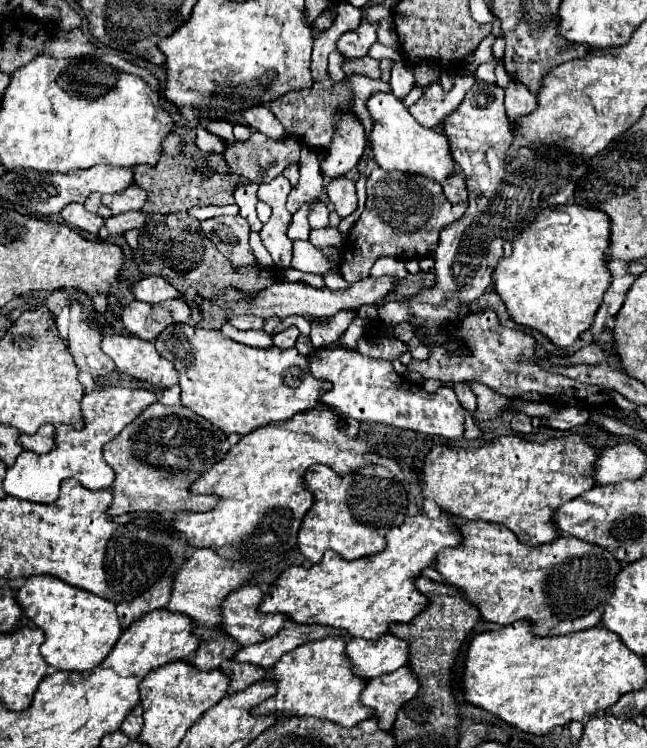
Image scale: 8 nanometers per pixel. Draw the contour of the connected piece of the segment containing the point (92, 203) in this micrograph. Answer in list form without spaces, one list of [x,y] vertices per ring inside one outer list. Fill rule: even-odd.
[[[94,193],[94,195],[90,195],[88,199],[86,199],[86,203],[84,203],[84,207],[88,209],[88,211],[92,211],[92,213],[98,213],[98,215],[102,215],[102,217],[108,217],[108,213],[104,213],[106,211],[106,207],[102,205],[102,195],[98,195],[98,193]]]

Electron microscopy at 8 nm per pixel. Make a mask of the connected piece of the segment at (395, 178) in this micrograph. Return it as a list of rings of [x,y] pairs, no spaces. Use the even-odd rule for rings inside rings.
[[[380,167],[368,175],[366,193],[366,209],[340,247],[340,275],[348,283],[368,277],[370,267],[382,255],[398,259],[422,259],[434,255],[440,229],[458,221],[468,207],[468,201],[456,205],[450,203],[444,197],[442,187],[424,175],[402,175],[400,171],[386,173]]]

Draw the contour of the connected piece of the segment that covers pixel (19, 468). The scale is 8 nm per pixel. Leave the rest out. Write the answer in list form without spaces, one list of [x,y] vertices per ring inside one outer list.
[[[106,387],[102,391],[86,393],[82,399],[84,429],[76,431],[70,425],[56,425],[56,449],[46,455],[36,455],[24,451],[18,455],[14,467],[8,469],[4,479],[4,489],[16,499],[26,499],[32,503],[54,503],[58,499],[60,483],[64,479],[76,479],[86,489],[110,489],[114,483],[114,471],[102,457],[102,445],[114,439],[126,423],[132,423],[140,411],[152,405],[156,399],[154,391],[148,389],[126,389],[126,387]]]

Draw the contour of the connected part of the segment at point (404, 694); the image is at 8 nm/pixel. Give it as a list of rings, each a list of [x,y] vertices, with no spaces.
[[[400,667],[394,673],[380,675],[378,679],[368,679],[360,693],[360,701],[374,709],[374,717],[382,731],[390,731],[394,725],[396,711],[410,701],[420,689],[418,679],[410,673],[410,667]]]

